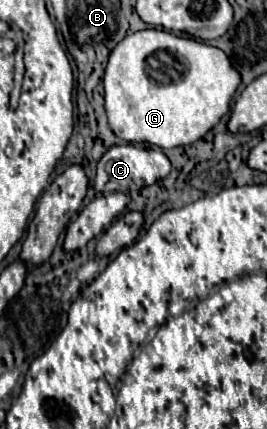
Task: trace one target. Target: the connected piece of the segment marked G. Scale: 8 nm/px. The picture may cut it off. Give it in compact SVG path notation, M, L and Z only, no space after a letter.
M146 29L128 35L118 43L108 59L104 73L106 113L116 137L128 143L150 143L158 147L180 147L204 137L230 109L230 99L240 85L240 73L232 67L224 51L204 45L190 37L178 37L160 29Z

